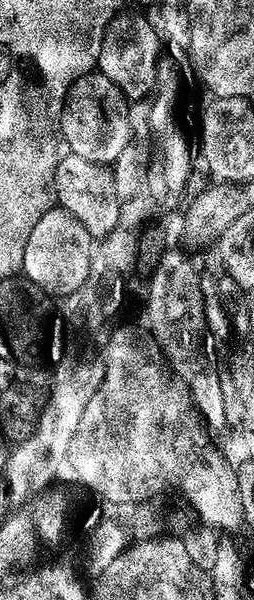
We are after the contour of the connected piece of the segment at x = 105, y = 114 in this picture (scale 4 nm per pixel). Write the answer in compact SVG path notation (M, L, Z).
M97 70L85 74L73 82L63 99L57 131L70 155L114 165L130 140L129 101L113 82L109 82L109 78L105 78L105 74Z

